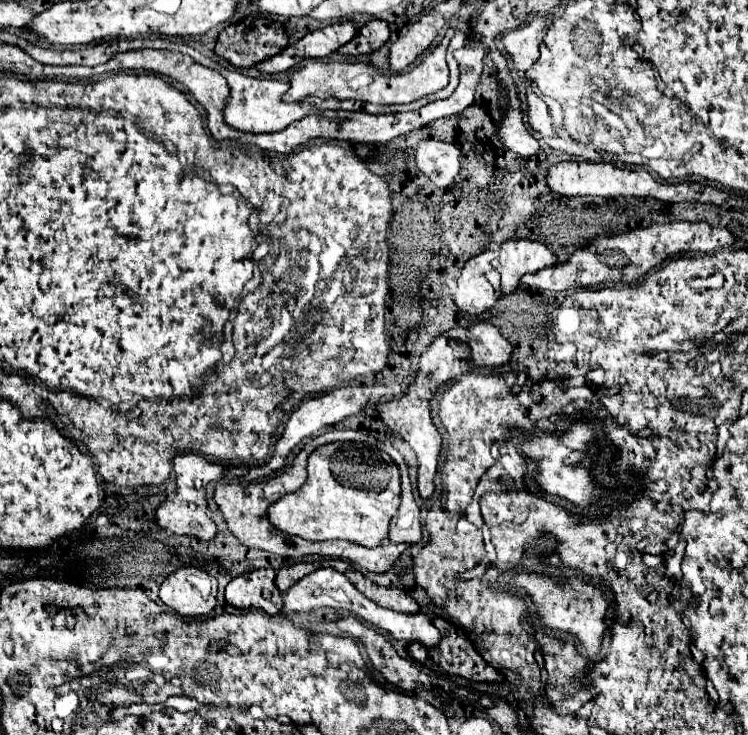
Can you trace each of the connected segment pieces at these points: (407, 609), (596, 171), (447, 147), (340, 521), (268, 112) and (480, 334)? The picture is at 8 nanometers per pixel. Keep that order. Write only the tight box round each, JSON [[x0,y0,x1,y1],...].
[[344,568,420,614],[546,162,676,202],[416,140,460,188],[268,442,400,546],[206,60,392,134],[450,322,512,366]]

